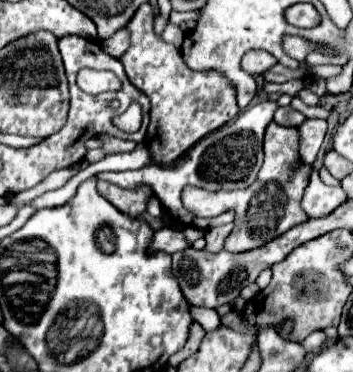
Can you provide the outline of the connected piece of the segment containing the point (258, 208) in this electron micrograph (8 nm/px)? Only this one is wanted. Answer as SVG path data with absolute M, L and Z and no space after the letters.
M272 120L264 136L264 164L254 186L248 186L246 190L218 190L218 192L186 186L182 190L182 204L194 216L216 216L226 210L236 210L234 230L228 234L224 248L228 252L254 250L278 238L292 226L308 220L306 212L300 206L300 200L306 188L310 166L306 164L296 166L296 164L298 164L298 130L294 126L280 126Z

